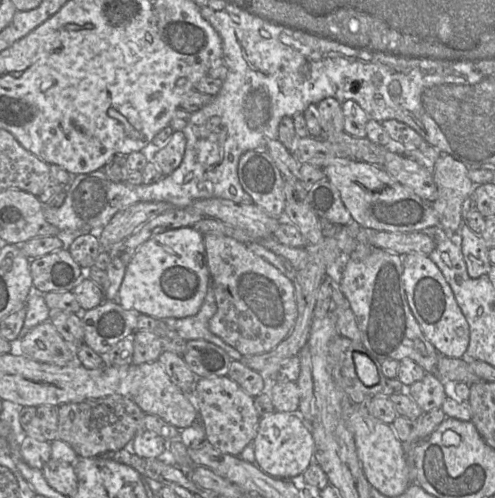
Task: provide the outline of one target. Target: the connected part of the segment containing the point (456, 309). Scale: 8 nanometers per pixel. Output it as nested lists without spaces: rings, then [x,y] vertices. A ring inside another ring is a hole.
[[[407,254],[403,256],[402,279],[409,308],[426,339],[440,355],[464,358],[469,345],[469,325],[437,265],[428,256]]]

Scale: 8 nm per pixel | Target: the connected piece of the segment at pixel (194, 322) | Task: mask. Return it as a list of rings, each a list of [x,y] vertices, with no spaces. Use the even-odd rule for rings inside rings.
[[[210,284],[200,310],[193,316],[184,318],[166,318],[163,321],[185,341],[205,340],[223,349],[232,360],[244,363],[244,358],[236,349],[214,335],[209,329],[209,321],[217,311],[214,290]]]

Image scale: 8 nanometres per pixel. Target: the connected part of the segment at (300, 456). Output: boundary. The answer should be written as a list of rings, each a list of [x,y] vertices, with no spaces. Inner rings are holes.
[[[274,411],[261,417],[253,445],[256,465],[274,478],[299,480],[314,461],[314,440],[310,426],[299,412]]]

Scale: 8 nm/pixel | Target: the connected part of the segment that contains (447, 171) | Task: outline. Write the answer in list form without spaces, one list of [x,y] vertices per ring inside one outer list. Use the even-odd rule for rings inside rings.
[[[441,153],[434,165],[432,174],[437,186],[437,199],[432,207],[444,231],[457,231],[463,224],[462,203],[475,187],[467,172],[462,162],[447,153]]]

